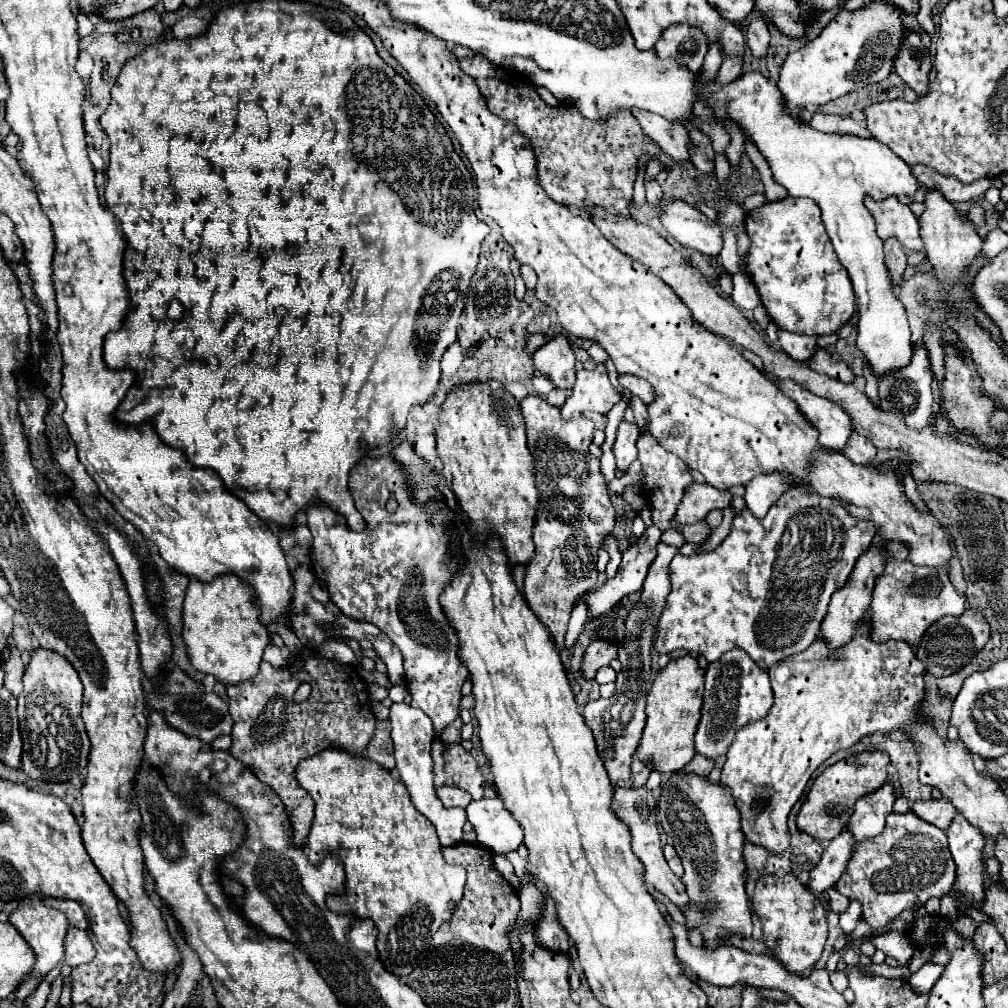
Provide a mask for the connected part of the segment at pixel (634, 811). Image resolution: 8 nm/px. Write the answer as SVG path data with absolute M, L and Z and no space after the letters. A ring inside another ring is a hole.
M615 787L613 791L613 803L611 803L611 809L613 813L629 827L629 833L631 833L631 845L633 845L633 851L635 855L639 857L639 861L643 863L645 867L645 873L643 873L643 879L645 883L653 885L655 891L663 893L675 907L685 907L689 905L689 895L685 893L685 885L683 881L669 869L665 857L663 857L663 849L661 849L661 841L659 841L659 829L657 829L657 821L655 821L655 805L657 805L657 799L653 795L653 791L641 787L641 789L625 789L625 787Z

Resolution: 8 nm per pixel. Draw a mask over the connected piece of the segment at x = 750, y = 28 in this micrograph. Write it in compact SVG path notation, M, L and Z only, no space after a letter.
M761 15L753 17L751 23L747 25L747 45L755 57L765 57L769 47L769 31Z

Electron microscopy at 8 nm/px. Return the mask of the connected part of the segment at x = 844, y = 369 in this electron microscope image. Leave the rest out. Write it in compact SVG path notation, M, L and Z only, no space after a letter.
M817 349L817 353L809 359L809 365L813 371L825 373L829 377L835 377L837 381L843 381L843 383L853 383L853 379L855 379L849 365L839 355L829 353L825 349Z

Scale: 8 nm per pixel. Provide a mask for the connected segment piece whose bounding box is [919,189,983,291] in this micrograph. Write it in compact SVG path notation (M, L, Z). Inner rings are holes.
M929 189L923 205L925 205L925 211L919 217L919 225L921 225L921 239L925 243L925 253L927 253L927 259L935 267L935 275L945 285L945 291L949 291L949 285L963 279L963 275L967 273L967 265L975 261L977 253L981 251L983 241L977 235L975 227L969 225L969 221L965 221L965 217L961 217L961 213L955 209L955 205L951 201L947 201L941 195L941 191Z

